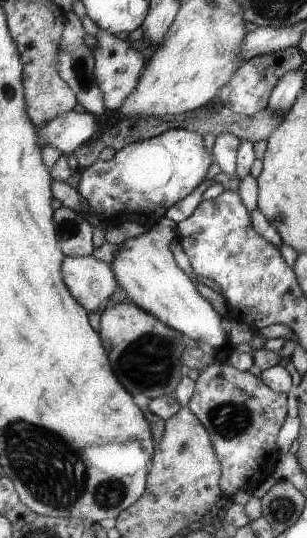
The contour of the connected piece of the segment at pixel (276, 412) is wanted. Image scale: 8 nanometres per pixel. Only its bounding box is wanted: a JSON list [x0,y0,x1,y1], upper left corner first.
[187,359,287,500]

